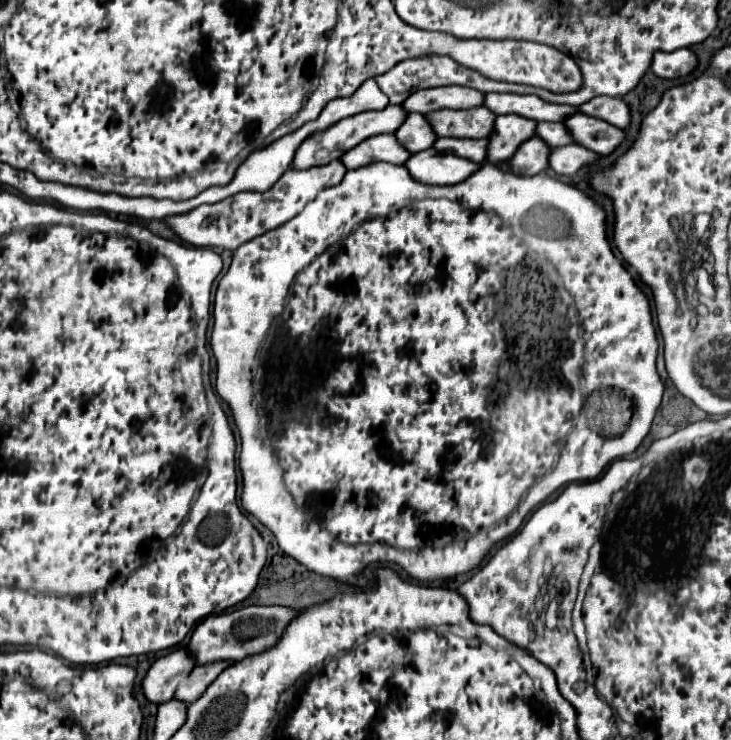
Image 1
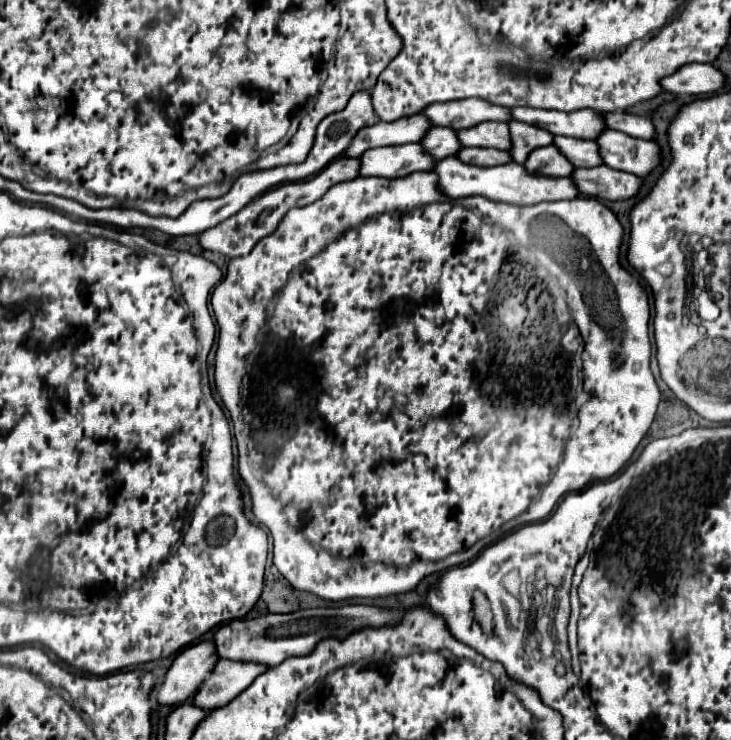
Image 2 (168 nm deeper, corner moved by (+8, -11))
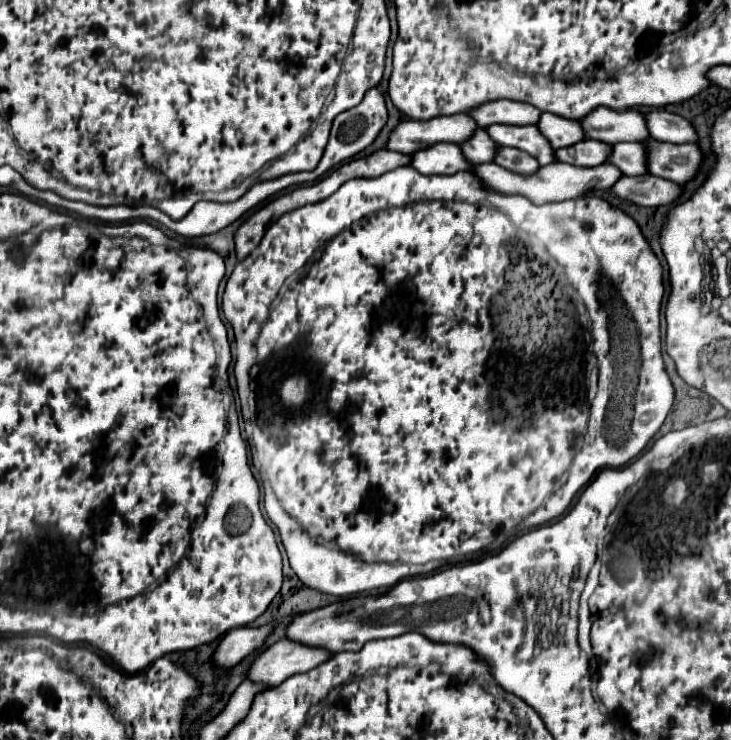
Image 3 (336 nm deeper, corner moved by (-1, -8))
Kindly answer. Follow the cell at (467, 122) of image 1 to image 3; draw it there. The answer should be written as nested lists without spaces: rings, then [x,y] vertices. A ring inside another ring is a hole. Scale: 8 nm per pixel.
[[[494,124],[494,126],[488,126],[486,132],[498,146],[524,150],[530,156],[534,156],[540,162],[540,166],[554,162],[554,150],[550,148],[550,144],[546,144],[546,138],[534,126]]]

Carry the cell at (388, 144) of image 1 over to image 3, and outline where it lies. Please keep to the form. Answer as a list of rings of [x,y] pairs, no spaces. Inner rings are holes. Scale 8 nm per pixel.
[[[446,142],[414,152],[408,166],[416,168],[420,174],[454,174],[470,170],[470,162],[462,156],[462,152],[458,152],[458,144]]]

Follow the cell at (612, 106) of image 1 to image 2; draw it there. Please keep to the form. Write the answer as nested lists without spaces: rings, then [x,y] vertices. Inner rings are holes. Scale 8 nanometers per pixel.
[[[617,111],[617,113],[605,113],[605,123],[609,129],[623,131],[631,137],[639,137],[639,139],[653,139],[655,137],[655,125],[649,117]]]

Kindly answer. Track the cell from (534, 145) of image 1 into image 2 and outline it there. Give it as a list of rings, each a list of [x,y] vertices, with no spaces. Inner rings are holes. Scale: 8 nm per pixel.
[[[549,145],[549,147],[539,147],[535,149],[527,161],[525,161],[527,171],[531,173],[539,173],[539,175],[551,175],[551,177],[569,177],[573,173],[573,165],[569,163],[569,159],[565,159],[565,155],[561,155],[561,151],[557,151],[557,147]]]

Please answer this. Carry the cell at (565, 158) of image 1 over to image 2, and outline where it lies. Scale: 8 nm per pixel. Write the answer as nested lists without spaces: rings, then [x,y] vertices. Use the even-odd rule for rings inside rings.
[[[607,165],[593,169],[575,169],[571,177],[583,195],[607,201],[633,199],[643,185],[637,175],[609,169]]]

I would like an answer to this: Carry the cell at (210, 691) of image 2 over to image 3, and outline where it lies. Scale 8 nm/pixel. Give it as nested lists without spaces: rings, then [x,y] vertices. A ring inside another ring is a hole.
[[[280,640],[264,648],[252,660],[246,678],[254,684],[274,688],[292,674],[312,670],[328,658],[330,652],[314,652],[314,648],[302,648],[302,644],[290,644],[290,640]]]

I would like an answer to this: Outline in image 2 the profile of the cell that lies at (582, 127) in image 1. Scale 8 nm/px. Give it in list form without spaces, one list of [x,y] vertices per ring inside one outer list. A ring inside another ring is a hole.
[[[603,131],[597,139],[601,157],[607,167],[627,171],[639,177],[647,177],[661,165],[661,147],[657,141],[635,139],[619,131]]]

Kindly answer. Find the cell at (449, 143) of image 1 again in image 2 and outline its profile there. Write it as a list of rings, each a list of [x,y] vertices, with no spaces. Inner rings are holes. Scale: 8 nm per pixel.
[[[465,147],[457,155],[463,163],[479,165],[479,167],[495,167],[495,165],[507,165],[513,159],[509,159],[509,151],[499,149],[481,149],[481,147]]]

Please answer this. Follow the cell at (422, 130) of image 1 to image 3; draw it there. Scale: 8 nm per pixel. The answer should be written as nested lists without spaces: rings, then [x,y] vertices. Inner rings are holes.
[[[478,128],[468,140],[464,140],[460,144],[460,150],[462,150],[464,158],[470,160],[472,164],[492,162],[494,148],[496,148],[496,144],[490,140],[490,136],[482,128]]]

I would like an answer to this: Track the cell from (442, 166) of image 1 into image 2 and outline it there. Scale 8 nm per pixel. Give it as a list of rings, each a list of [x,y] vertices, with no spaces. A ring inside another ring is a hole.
[[[447,157],[443,161],[437,161],[435,173],[439,175],[441,191],[451,199],[481,195],[491,201],[505,201],[513,205],[537,205],[543,201],[573,199],[579,195],[577,187],[573,187],[573,179],[529,173],[525,165],[519,163],[509,163],[501,167],[473,167],[469,163],[461,163],[457,157]]]

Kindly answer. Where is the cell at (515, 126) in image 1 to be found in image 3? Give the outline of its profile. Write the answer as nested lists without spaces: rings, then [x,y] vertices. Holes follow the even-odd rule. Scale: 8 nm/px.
[[[544,112],[536,126],[538,126],[540,134],[550,142],[550,146],[554,150],[576,144],[576,142],[580,142],[584,138],[580,124],[574,122],[574,120],[566,120],[562,116],[554,116],[554,114]]]

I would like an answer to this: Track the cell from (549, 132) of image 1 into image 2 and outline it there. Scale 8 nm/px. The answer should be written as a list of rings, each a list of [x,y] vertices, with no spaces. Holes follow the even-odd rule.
[[[555,137],[555,143],[561,153],[575,165],[575,167],[599,167],[601,155],[597,155],[595,141],[581,141],[573,137]]]

